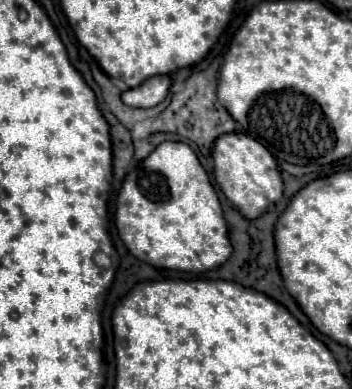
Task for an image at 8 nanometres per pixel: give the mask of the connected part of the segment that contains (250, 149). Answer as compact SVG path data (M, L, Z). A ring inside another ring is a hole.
M231 132L223 134L213 144L213 162L215 162L215 180L227 200L239 208L245 218L261 216L271 204L281 200L283 196L283 180L279 174L279 166L273 154L253 140L247 134Z

